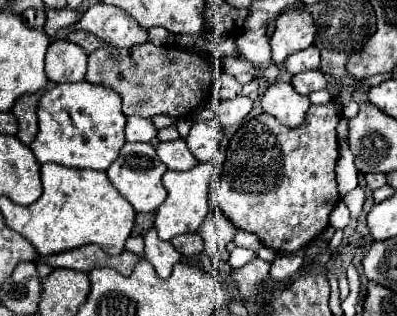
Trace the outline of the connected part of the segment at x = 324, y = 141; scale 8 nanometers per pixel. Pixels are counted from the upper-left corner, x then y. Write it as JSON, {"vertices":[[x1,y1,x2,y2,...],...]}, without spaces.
{"vertices":[[331,100,323,106,311,106,303,124,297,128,289,128,265,112,251,118,235,132,229,142,227,160,219,174,219,188,215,196,211,196,211,202,219,206,237,228,259,234,265,246,269,246,275,254,291,254,301,250,329,226,329,214,339,202,335,180,335,162,339,158,335,128,339,120,339,100]]}

